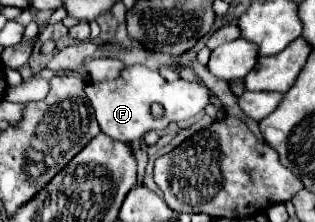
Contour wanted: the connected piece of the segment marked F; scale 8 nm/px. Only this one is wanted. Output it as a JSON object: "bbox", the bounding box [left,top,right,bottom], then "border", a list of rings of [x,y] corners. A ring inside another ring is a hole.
{"bbox":[85,64,209,144],"border":[[[141,64],[125,66],[119,78],[103,80],[103,82],[87,82],[85,94],[95,110],[101,132],[125,144],[131,144],[143,138],[149,130],[165,130],[171,122],[189,120],[191,116],[199,114],[209,104],[209,92],[205,86],[199,86],[195,82],[185,82],[185,80],[167,82],[159,72]],[[153,102],[159,102],[165,106],[163,120],[155,120],[149,114],[149,106]]]}

